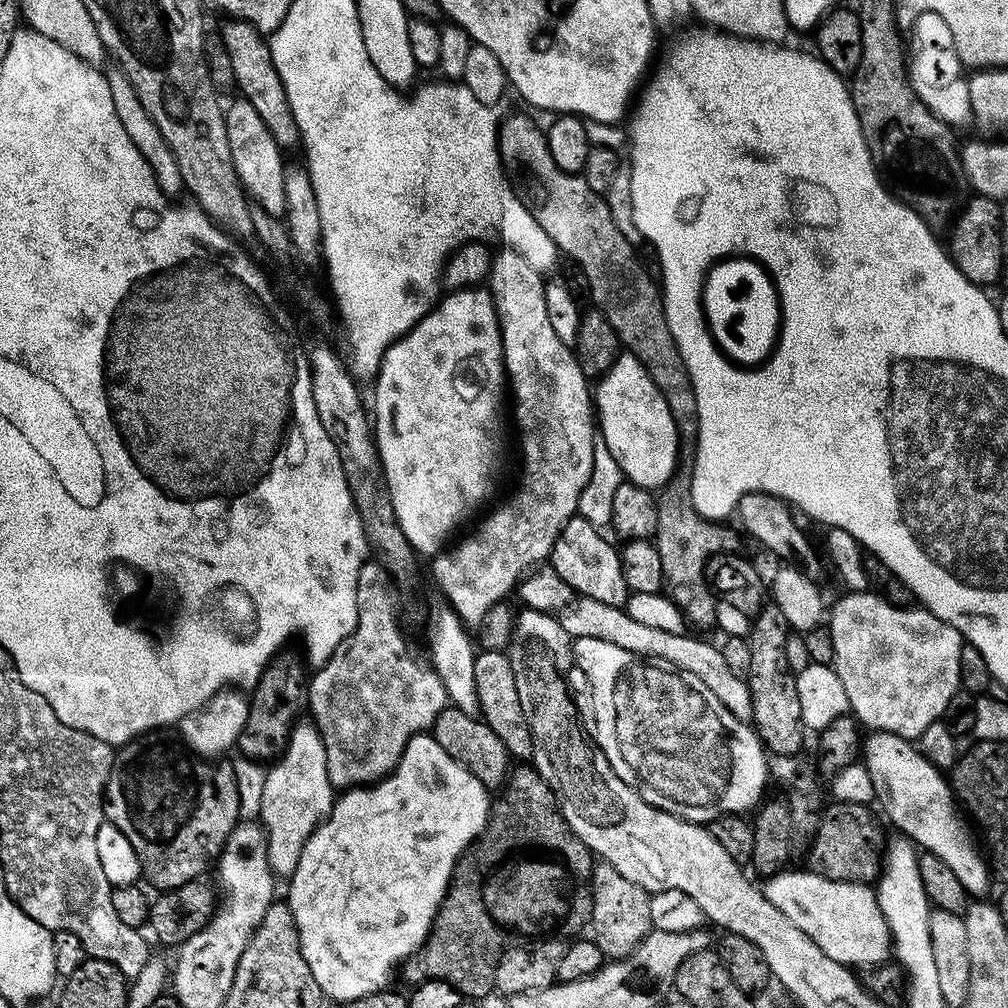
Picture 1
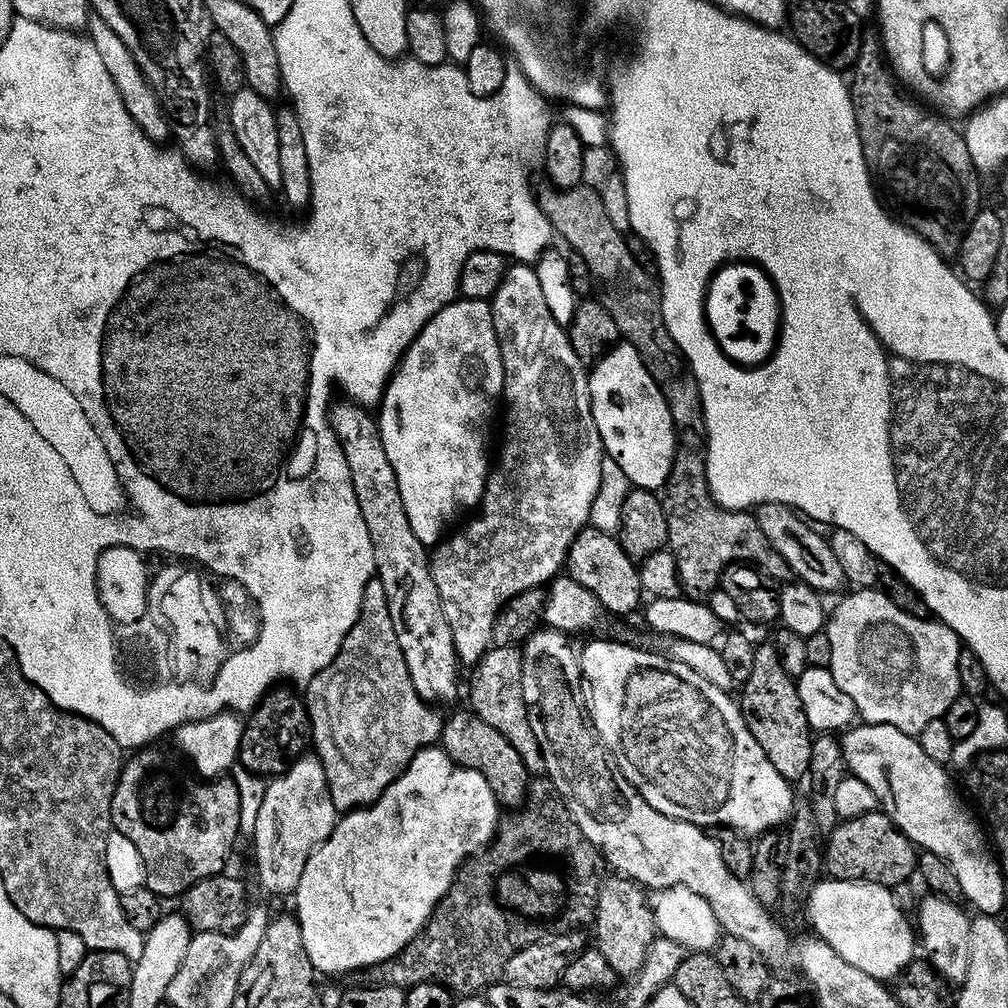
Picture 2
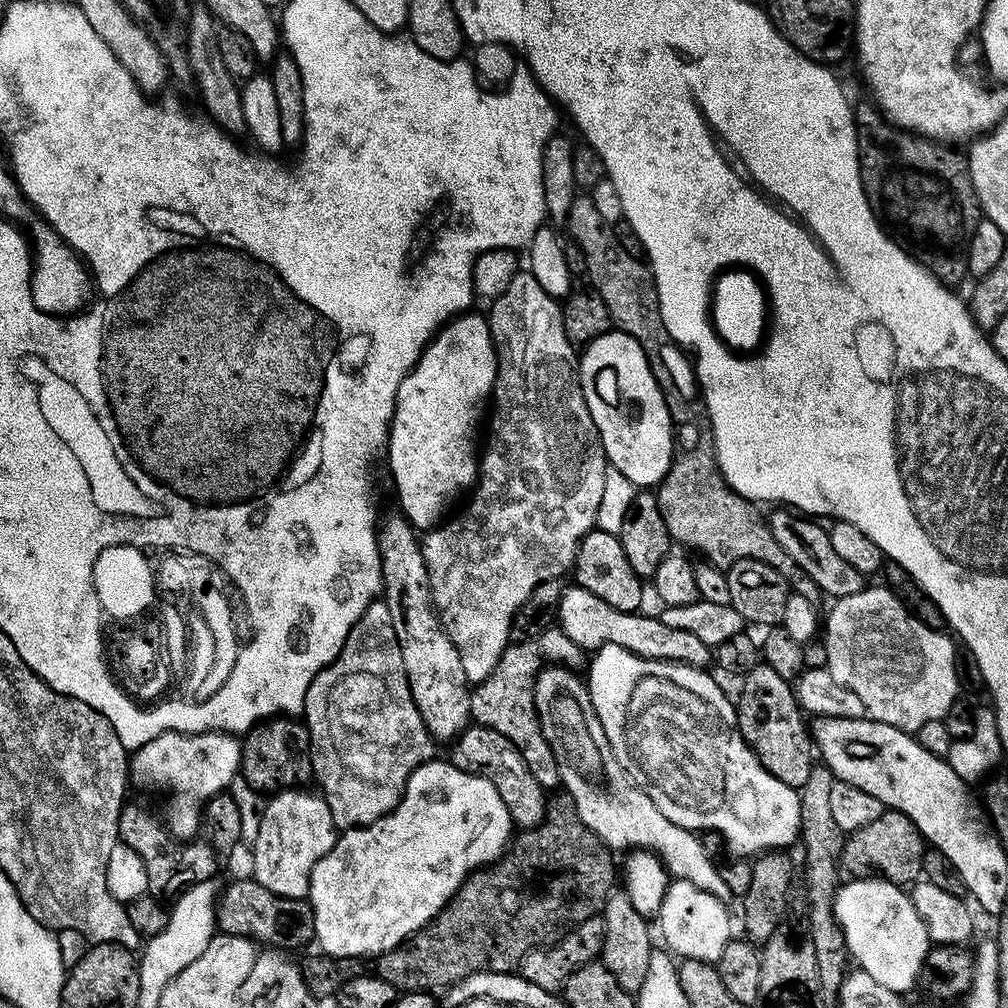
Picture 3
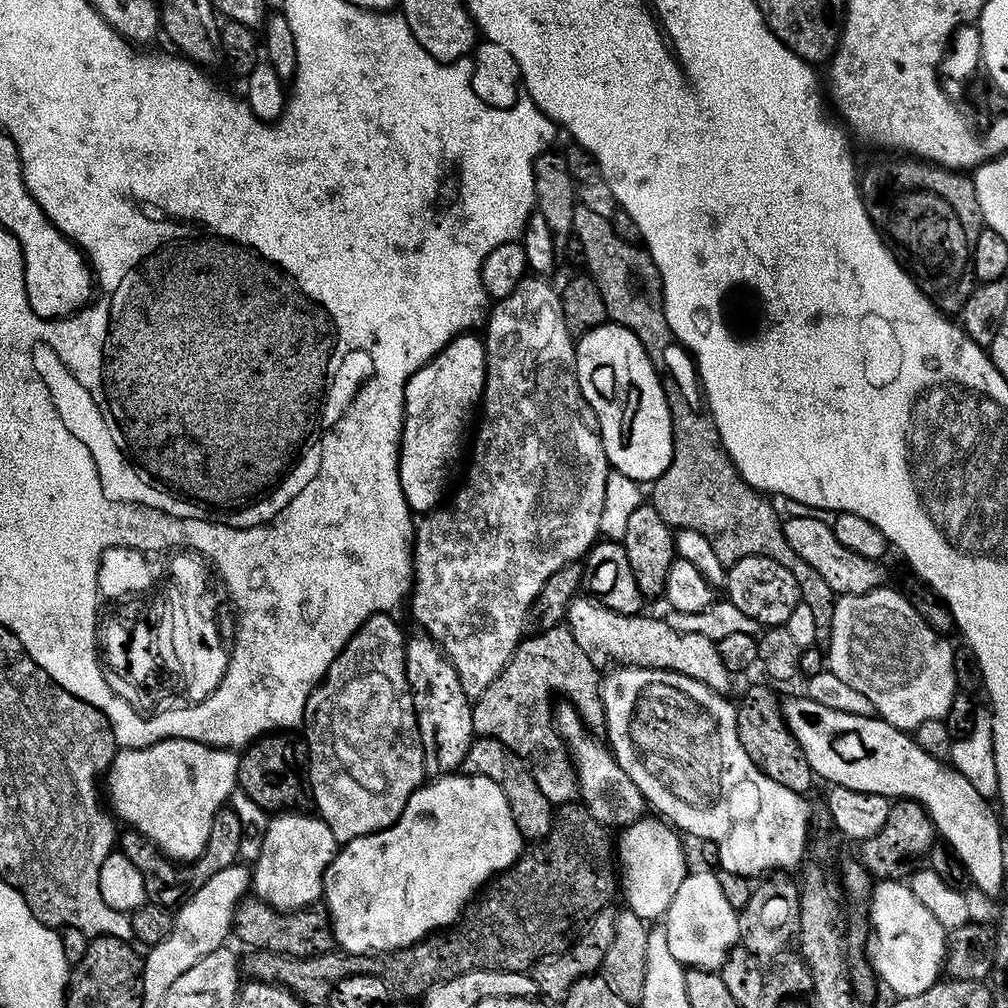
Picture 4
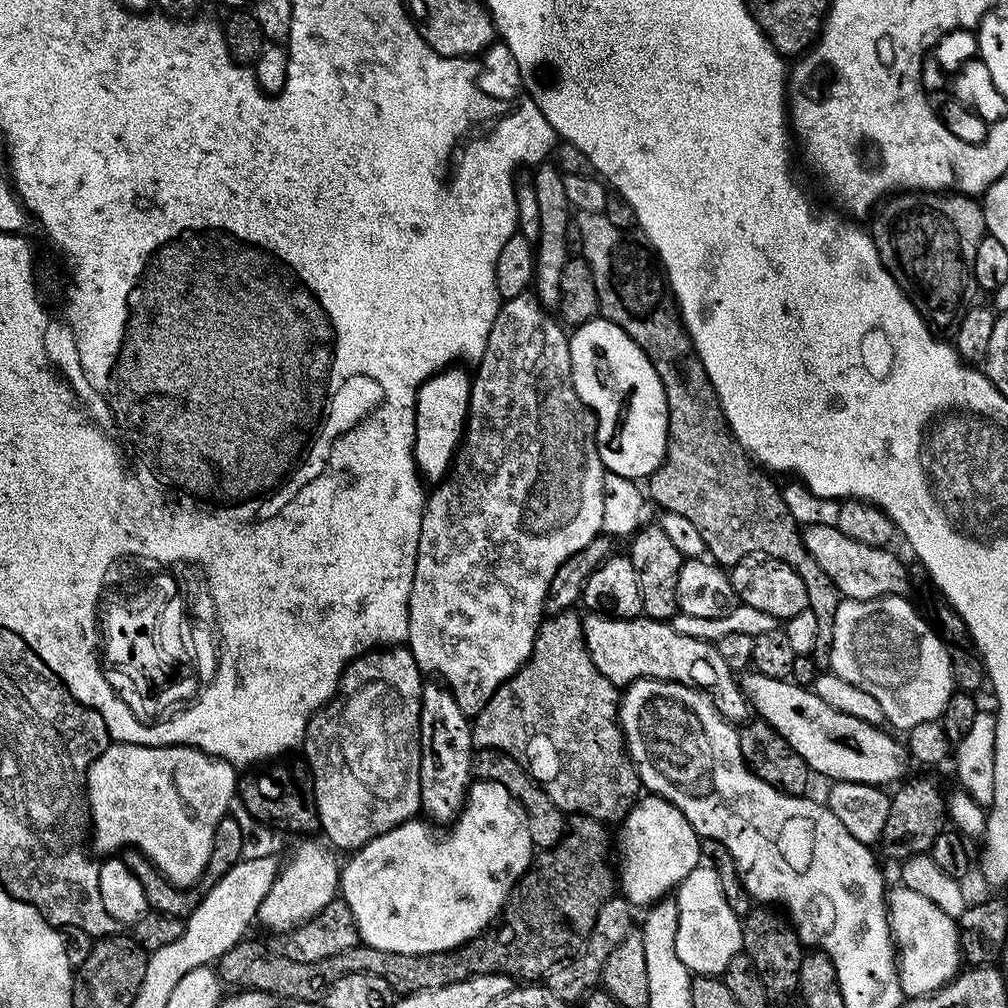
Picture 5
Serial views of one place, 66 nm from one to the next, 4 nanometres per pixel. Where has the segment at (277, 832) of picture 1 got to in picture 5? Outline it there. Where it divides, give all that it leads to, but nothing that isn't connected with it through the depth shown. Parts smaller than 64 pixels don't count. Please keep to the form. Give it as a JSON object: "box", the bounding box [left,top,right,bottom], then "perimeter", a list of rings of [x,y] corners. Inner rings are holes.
{"box":[258,838,340,934],"perimeter":[[[308,838],[300,842],[292,861],[277,871],[276,881],[270,886],[266,898],[262,898],[258,920],[272,932],[280,932],[279,934],[291,932],[300,924],[314,918],[330,901],[337,899],[340,868],[332,861],[333,853],[323,843],[315,844],[314,841],[315,839]]]}

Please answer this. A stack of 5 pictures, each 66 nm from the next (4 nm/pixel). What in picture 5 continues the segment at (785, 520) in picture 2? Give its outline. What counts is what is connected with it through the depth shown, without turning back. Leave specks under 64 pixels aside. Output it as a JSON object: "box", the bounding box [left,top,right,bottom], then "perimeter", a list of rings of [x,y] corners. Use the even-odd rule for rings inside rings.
{"box":[802,523,908,600],"perimeter":[[[835,523],[812,524],[802,532],[804,545],[826,570],[826,578],[838,591],[841,597],[850,600],[877,600],[880,596],[894,595],[904,596],[908,588],[908,572],[904,569],[904,564],[888,548],[871,548],[864,542],[854,542],[852,538],[846,538],[842,530],[836,528]]]}

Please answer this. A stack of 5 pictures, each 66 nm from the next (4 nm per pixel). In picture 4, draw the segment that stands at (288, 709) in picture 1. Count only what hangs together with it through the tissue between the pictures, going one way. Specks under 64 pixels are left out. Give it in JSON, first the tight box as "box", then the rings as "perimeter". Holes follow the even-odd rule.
{"box":[236,734,308,814],"perimeter":[[[269,734],[252,741],[247,748],[239,753],[238,774],[236,782],[238,788],[244,791],[260,809],[268,814],[279,814],[297,807],[300,799],[306,796],[306,765],[308,763],[308,747],[303,739],[296,740],[292,734]]]}

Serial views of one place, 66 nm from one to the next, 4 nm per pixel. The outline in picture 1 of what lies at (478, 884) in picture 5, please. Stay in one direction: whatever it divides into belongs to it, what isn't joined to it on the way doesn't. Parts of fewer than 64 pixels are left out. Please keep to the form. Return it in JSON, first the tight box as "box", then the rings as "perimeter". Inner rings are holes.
{"box":[286,734,490,1002],"perimeter":[[[430,734],[412,736],[408,739],[408,745],[404,747],[402,758],[396,763],[391,773],[382,780],[376,781],[371,786],[357,786],[341,791],[335,797],[332,805],[332,813],[327,820],[316,827],[316,831],[310,834],[306,846],[302,846],[302,858],[298,858],[298,866],[294,874],[287,881],[288,897],[286,903],[294,914],[294,922],[298,930],[298,938],[302,946],[302,958],[306,958],[306,966],[310,966],[310,974],[314,974],[314,982],[318,982],[321,993],[332,1000],[347,1002],[366,998],[366,994],[385,991],[389,987],[388,971],[396,963],[407,961],[409,956],[415,956],[416,951],[424,944],[424,939],[432,931],[432,923],[436,919],[436,912],[448,890],[452,877],[453,866],[460,856],[468,849],[468,845],[484,831],[488,824],[490,811],[490,792],[484,787],[484,783],[470,770],[466,770]]]}

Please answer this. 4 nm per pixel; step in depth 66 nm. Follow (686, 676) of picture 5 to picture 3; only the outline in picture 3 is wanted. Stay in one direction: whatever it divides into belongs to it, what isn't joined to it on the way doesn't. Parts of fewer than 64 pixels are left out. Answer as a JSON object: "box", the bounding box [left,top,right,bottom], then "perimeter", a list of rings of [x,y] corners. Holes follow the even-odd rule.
{"box":[558,586,714,666],"perimeter":[[[579,586],[565,587],[560,606],[558,609],[558,626],[566,634],[566,638],[570,638],[570,642],[574,642],[581,650],[595,650],[601,648],[604,644],[617,644],[626,650],[630,650],[635,656],[644,656],[648,660],[672,660],[675,664],[694,664],[704,666],[713,659],[714,652],[706,642],[695,634],[690,634],[687,630],[675,629],[666,626],[655,615],[640,616],[636,612],[623,612],[622,610],[614,610],[614,606],[610,606],[606,602],[602,602],[602,598],[598,598],[594,594],[590,594],[590,590]]]}

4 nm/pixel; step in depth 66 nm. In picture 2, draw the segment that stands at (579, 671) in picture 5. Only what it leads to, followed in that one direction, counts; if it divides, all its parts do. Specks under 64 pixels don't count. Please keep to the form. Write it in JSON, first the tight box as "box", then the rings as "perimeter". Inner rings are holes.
{"box":[468,647,544,773],"perimeter":[[[489,647],[479,664],[471,669],[472,681],[468,684],[468,700],[471,711],[476,713],[482,722],[494,726],[514,750],[518,750],[518,758],[527,766],[529,773],[544,772],[542,750],[538,746],[538,738],[534,738],[534,730],[530,730],[530,718],[526,714],[526,702],[522,698],[522,682],[520,681],[521,649]]]}

